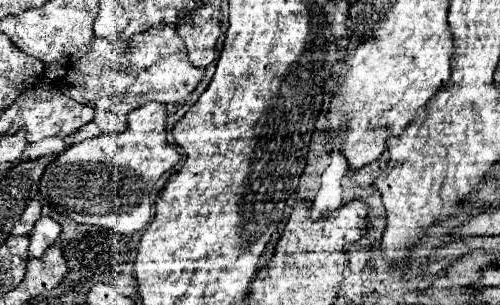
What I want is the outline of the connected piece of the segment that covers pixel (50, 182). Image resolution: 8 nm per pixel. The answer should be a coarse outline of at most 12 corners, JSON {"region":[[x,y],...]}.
{"region":[[166,106],[62,152],[40,180],[60,214],[132,234],[180,154]]}

